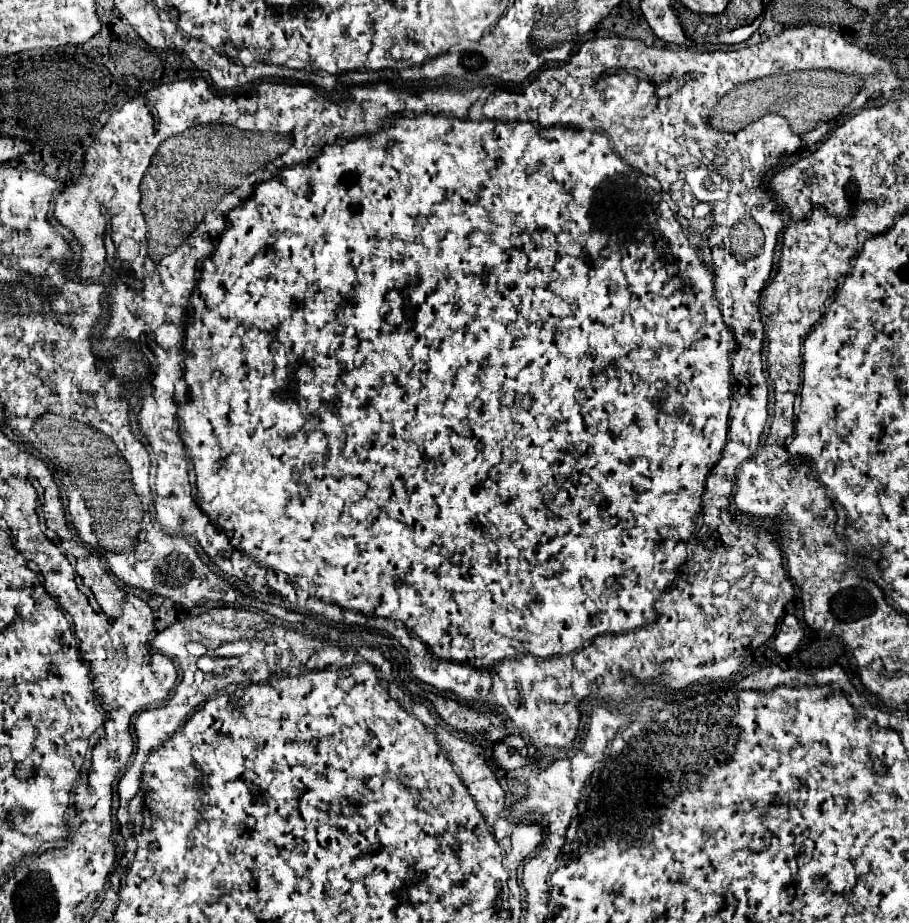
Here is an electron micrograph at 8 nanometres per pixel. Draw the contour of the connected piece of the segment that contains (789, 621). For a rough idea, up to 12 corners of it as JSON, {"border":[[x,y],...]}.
{"border":[[786,615],[774,635],[774,649],[790,655],[804,637],[798,619]]}

